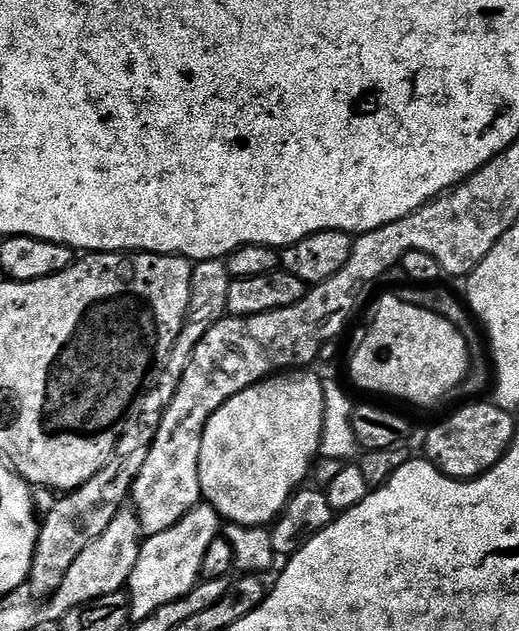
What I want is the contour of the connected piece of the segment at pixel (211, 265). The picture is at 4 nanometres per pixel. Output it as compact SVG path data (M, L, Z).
M202 259L193 266L190 305L188 315L184 319L184 327L178 333L168 358L163 360L158 370L146 377L143 393L135 399L134 406L126 417L122 437L119 438L110 461L86 481L86 484L57 498L60 500L51 507L44 521L42 519L39 524L31 573L26 584L27 591L31 593L29 596L33 600L47 600L57 591L67 569L77 560L78 554L106 531L110 521L127 502L133 481L137 479L142 464L146 461L149 447L157 435L165 410L176 392L176 384L179 383L186 365L190 365L190 357L198 341L206 337L206 333L218 320L228 315L226 297L230 293L232 281L232 274L228 271L224 259Z

